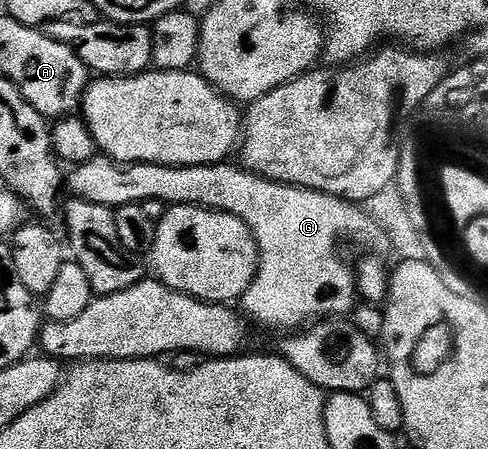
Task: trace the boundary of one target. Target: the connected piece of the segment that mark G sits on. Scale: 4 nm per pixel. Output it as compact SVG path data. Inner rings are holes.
M98 156L82 162L73 175L68 175L67 190L73 198L81 198L91 204L116 208L140 206L147 200L159 200L169 206L206 206L208 210L222 210L239 216L255 236L257 245L257 275L239 300L240 309L250 323L265 330L300 332L318 322L337 320L352 315L359 302L357 279L352 265L341 259L337 245L350 238L361 242L373 230L374 219L364 214L360 205L344 202L318 190L302 190L299 186L285 186L281 182L268 182L258 174L251 174L240 165L219 166L160 166L150 162L118 164L112 158Z

